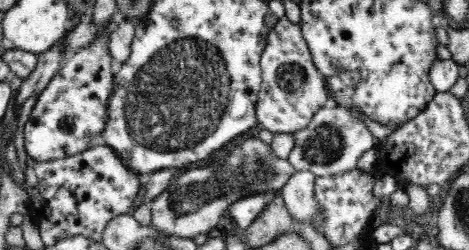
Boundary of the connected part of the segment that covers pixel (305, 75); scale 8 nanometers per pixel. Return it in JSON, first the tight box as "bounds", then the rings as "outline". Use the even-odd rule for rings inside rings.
{"bounds":[255,18,329,134],"outline":[[[288,18],[279,19],[274,27],[269,29],[260,66],[261,88],[255,113],[259,126],[272,134],[290,134],[306,128],[312,116],[329,103],[323,75],[314,64],[301,27]]]}

